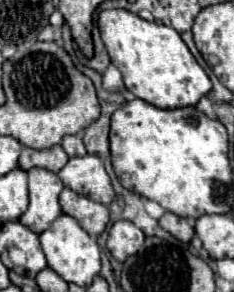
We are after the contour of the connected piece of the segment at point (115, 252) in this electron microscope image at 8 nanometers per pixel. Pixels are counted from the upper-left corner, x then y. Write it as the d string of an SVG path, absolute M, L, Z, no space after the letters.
M128 220L114 222L106 240L106 248L118 262L124 262L128 256L136 254L142 244L144 244L144 232L140 232L140 228L136 228Z

